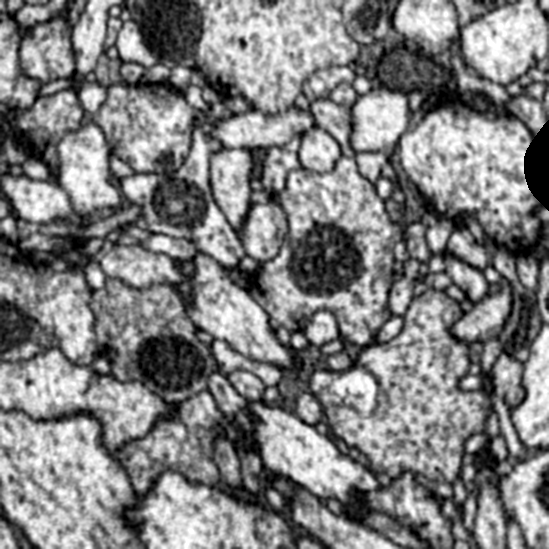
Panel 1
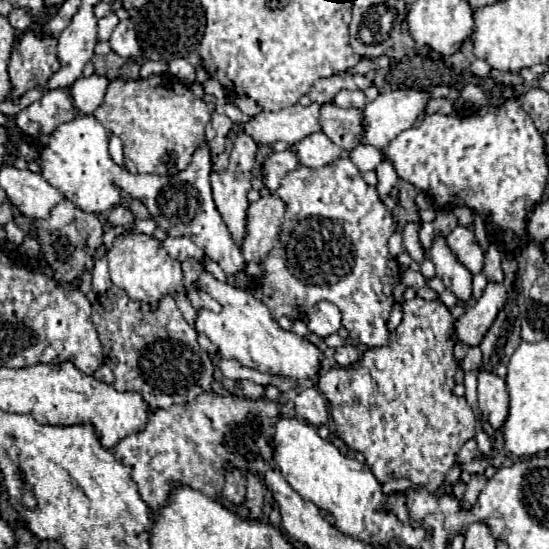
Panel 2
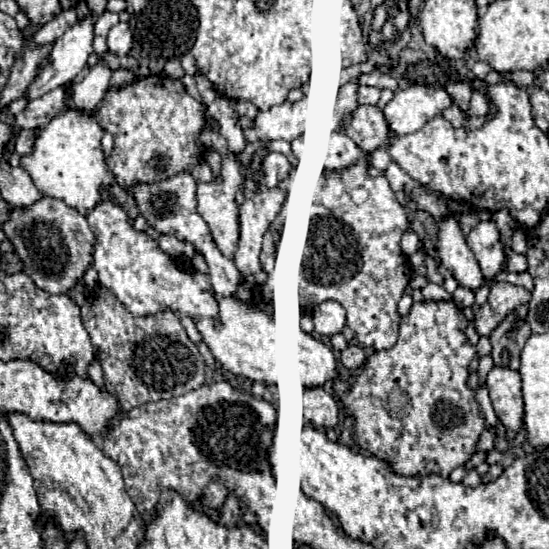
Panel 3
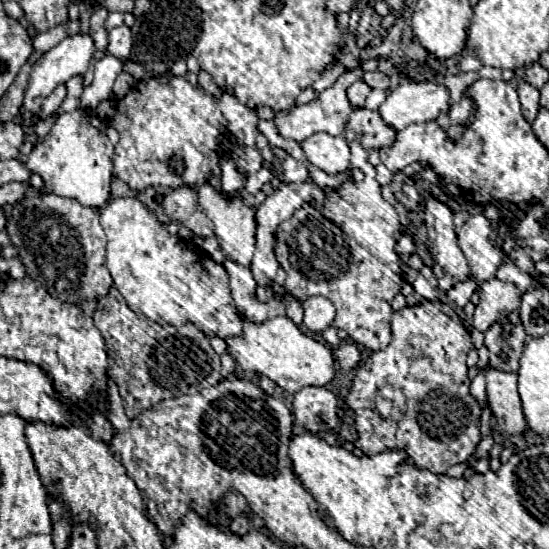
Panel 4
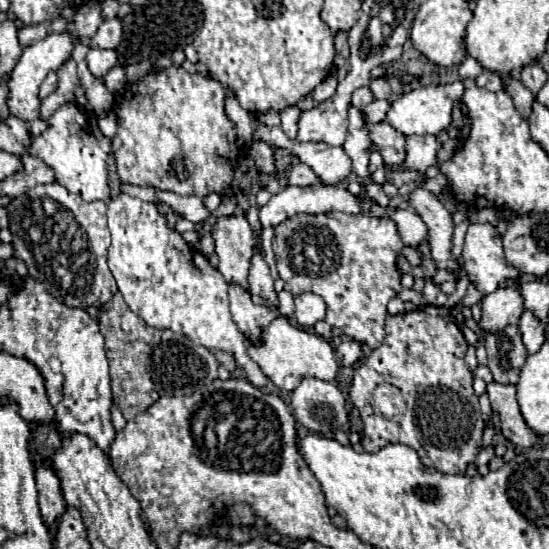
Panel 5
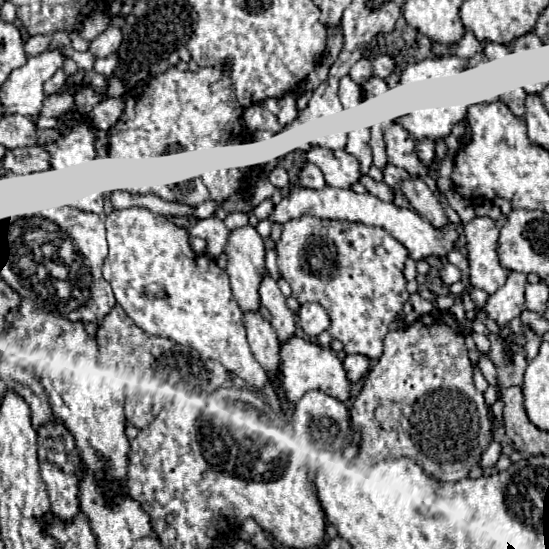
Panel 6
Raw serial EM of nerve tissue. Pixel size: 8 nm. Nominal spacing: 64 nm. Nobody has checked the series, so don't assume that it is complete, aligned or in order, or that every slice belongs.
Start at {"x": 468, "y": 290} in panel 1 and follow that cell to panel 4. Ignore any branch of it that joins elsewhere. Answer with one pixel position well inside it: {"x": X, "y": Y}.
{"x": 444, "y": 248}

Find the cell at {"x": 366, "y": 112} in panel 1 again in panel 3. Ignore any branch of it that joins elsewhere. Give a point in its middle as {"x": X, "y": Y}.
{"x": 410, "y": 110}

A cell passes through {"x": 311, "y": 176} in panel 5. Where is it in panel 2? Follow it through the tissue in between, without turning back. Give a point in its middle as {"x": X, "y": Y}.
{"x": 278, "y": 163}

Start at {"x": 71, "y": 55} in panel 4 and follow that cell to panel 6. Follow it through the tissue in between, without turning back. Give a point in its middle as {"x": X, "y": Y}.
{"x": 21, "y": 95}

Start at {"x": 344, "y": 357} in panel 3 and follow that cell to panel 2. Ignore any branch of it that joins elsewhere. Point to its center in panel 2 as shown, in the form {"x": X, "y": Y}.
{"x": 347, "y": 356}

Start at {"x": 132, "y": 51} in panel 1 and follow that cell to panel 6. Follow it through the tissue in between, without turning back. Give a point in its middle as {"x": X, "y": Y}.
{"x": 109, "y": 43}

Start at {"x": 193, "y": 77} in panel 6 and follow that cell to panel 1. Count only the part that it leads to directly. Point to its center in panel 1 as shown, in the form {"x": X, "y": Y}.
{"x": 148, "y": 126}

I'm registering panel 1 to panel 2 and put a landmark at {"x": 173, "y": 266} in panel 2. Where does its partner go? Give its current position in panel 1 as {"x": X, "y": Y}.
{"x": 175, "y": 263}

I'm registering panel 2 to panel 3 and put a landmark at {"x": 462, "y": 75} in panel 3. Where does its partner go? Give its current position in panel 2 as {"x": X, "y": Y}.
{"x": 458, "y": 71}

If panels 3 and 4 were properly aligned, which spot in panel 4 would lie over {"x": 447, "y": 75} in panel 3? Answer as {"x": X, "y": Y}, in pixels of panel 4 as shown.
{"x": 436, "y": 74}

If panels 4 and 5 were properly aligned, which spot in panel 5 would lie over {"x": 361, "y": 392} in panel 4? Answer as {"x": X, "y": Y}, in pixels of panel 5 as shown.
{"x": 360, "y": 388}

